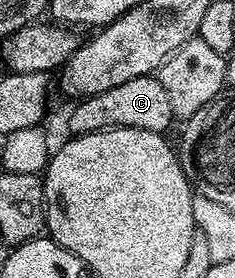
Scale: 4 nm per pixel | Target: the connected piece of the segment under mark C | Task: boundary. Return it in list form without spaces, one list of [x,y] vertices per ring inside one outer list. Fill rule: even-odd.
[[[152,74],[138,76],[134,80],[126,80],[126,84],[118,84],[101,94],[77,101],[68,118],[68,126],[73,135],[89,134],[99,130],[113,130],[115,126],[126,128],[142,128],[146,132],[164,134],[174,123],[169,93],[163,88],[159,79]]]

